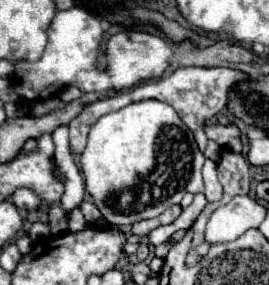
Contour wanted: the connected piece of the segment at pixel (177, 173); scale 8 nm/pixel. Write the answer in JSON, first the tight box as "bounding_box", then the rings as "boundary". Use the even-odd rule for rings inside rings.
{"bounding_box":[81,99,205,225],"boundary":[[[145,99],[129,103],[127,107],[103,115],[89,131],[89,141],[81,153],[81,171],[85,175],[85,189],[93,197],[93,203],[99,207],[101,215],[111,225],[133,225],[141,219],[159,217],[165,209],[179,205],[185,193],[203,191],[203,169],[205,157],[199,151],[193,133],[179,115],[167,103],[157,99]]]}

